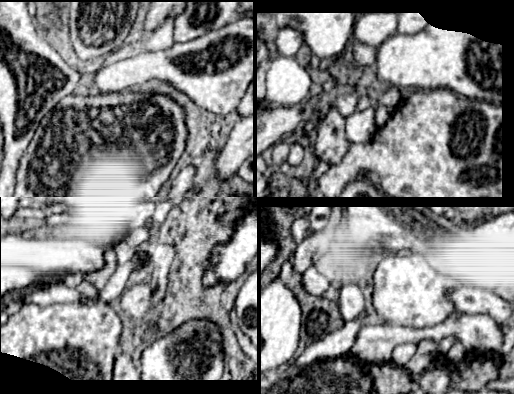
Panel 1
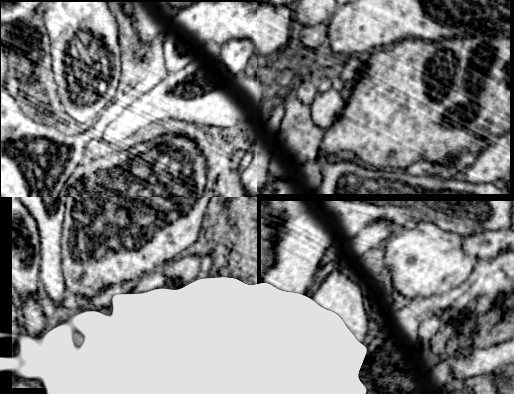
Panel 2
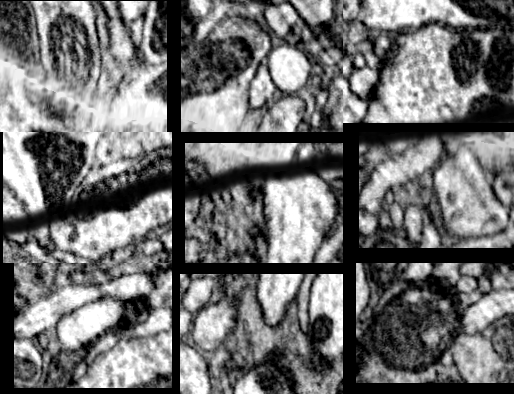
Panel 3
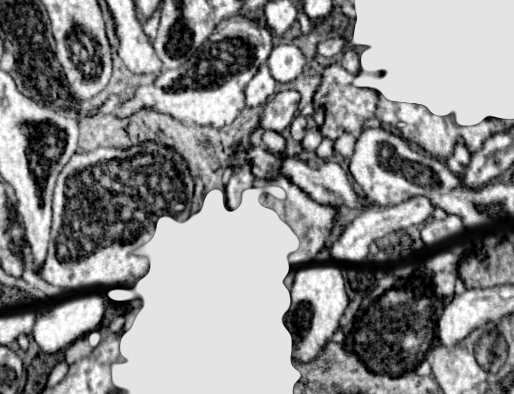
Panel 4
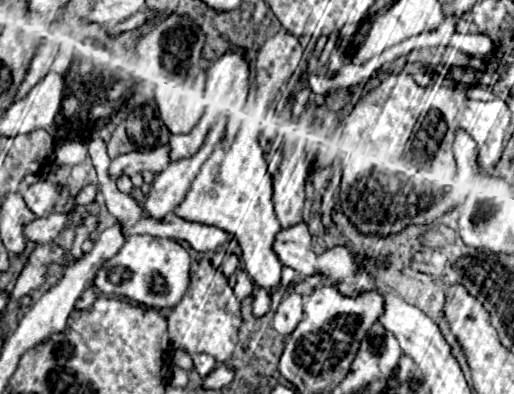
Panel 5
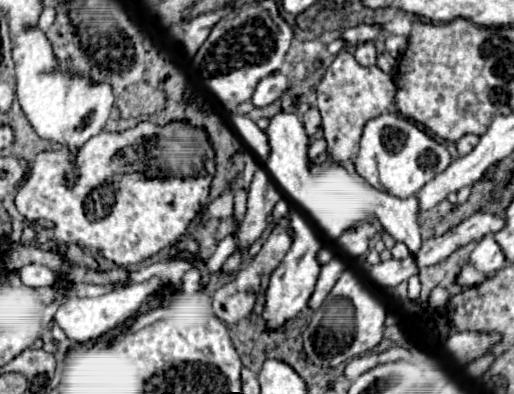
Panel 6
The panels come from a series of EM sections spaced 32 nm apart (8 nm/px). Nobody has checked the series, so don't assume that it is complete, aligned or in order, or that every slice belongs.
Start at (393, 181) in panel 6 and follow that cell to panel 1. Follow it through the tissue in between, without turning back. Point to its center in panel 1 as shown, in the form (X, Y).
(376, 213)

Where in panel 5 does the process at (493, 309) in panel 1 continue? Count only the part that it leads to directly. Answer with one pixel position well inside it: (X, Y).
(45, 228)

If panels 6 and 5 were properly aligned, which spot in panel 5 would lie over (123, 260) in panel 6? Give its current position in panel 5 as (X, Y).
(395, 76)

